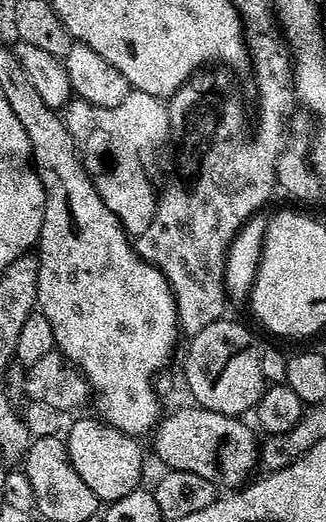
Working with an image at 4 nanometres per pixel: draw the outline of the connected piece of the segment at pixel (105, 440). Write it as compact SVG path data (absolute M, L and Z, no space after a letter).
M79 418L65 433L69 460L85 480L92 491L93 496L99 498L100 503L116 502L121 496L129 496L129 492L140 489L143 478L143 450L139 447L138 437L121 432L113 428L102 418Z

